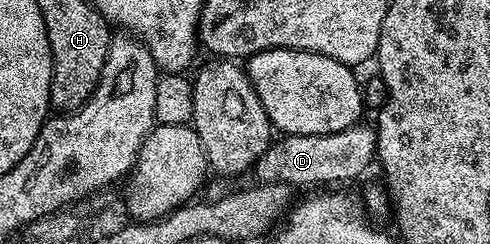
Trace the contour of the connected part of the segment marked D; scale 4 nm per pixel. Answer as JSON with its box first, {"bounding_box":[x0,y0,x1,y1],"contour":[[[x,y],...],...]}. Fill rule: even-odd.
{"bounding_box":[254,124,376,188],"contour":[[[357,124],[346,128],[342,132],[334,132],[333,134],[311,134],[310,136],[302,136],[301,134],[290,134],[281,137],[279,140],[273,141],[272,145],[268,147],[268,151],[263,154],[257,161],[254,167],[254,175],[256,174],[255,181],[263,184],[266,182],[283,182],[285,186],[289,188],[295,188],[295,186],[312,186],[308,188],[316,188],[319,182],[332,182],[328,184],[344,184],[340,182],[352,182],[368,165],[373,165],[374,159],[376,158],[376,131],[371,125],[364,126],[365,124]]]}

